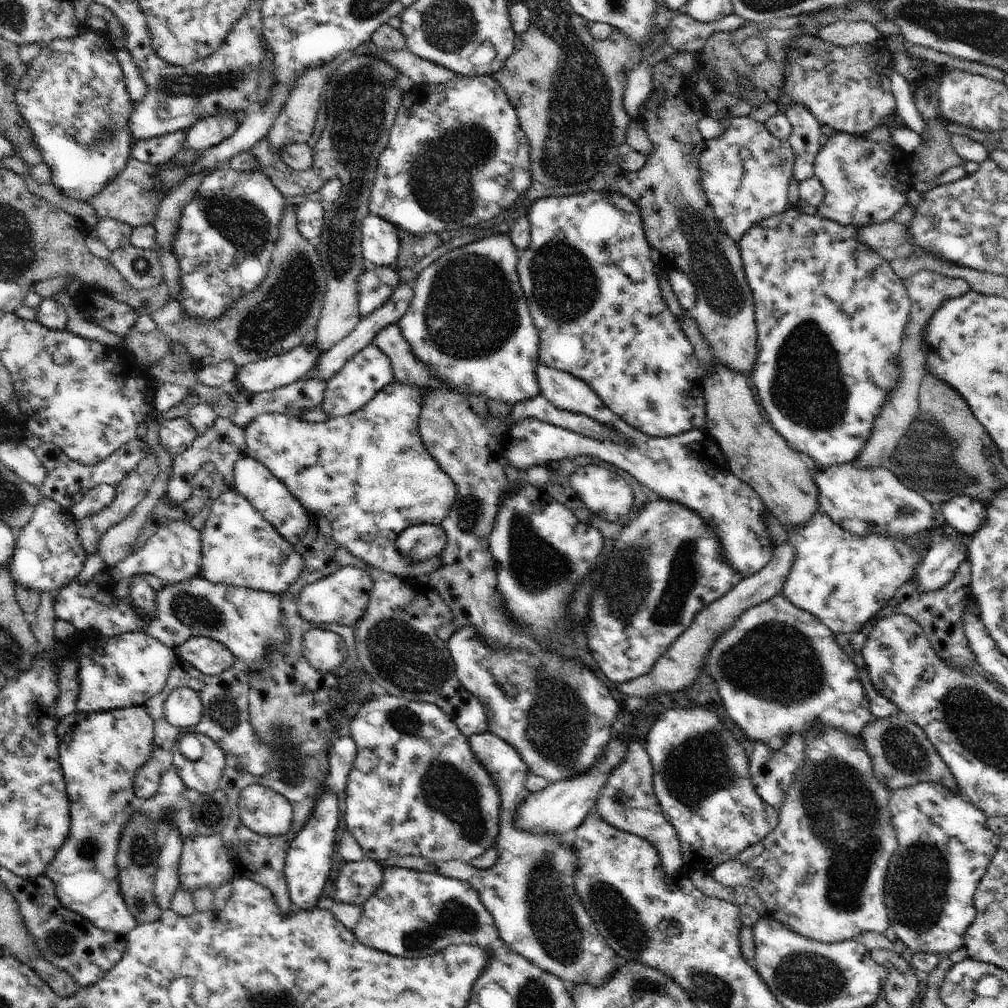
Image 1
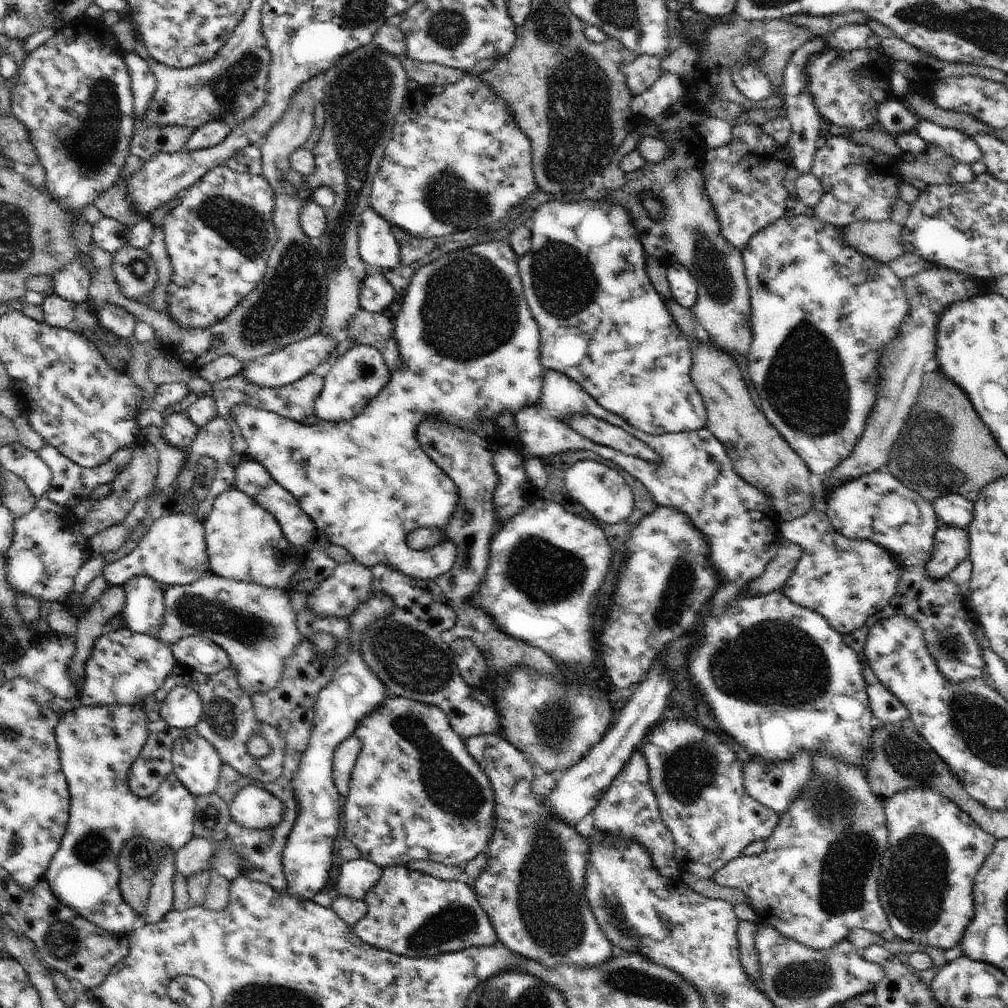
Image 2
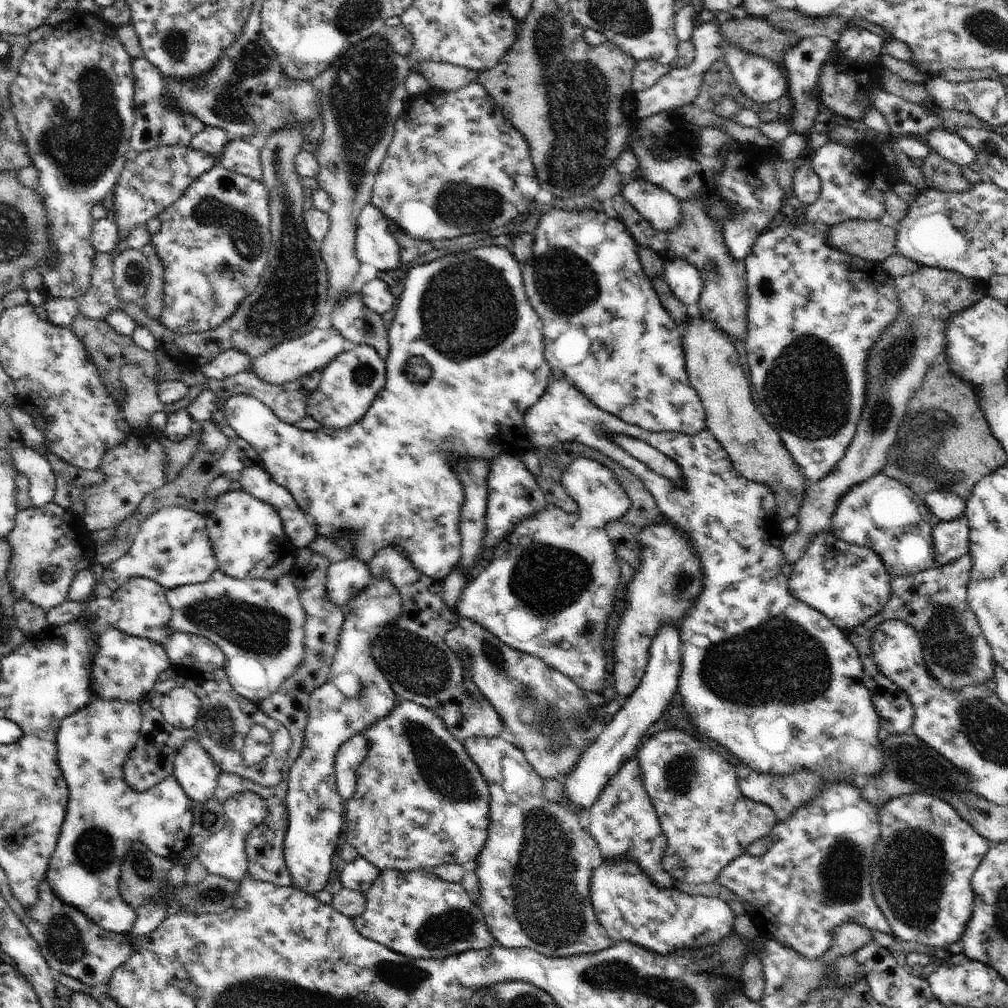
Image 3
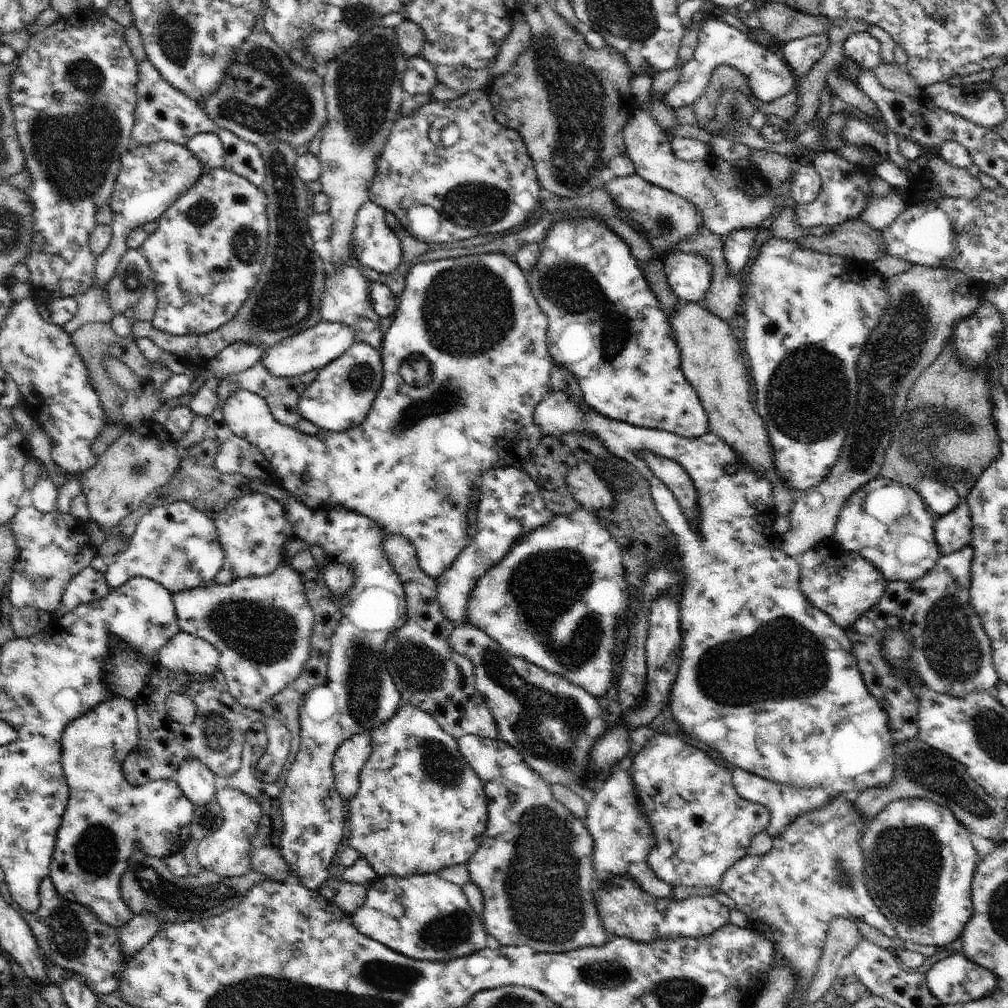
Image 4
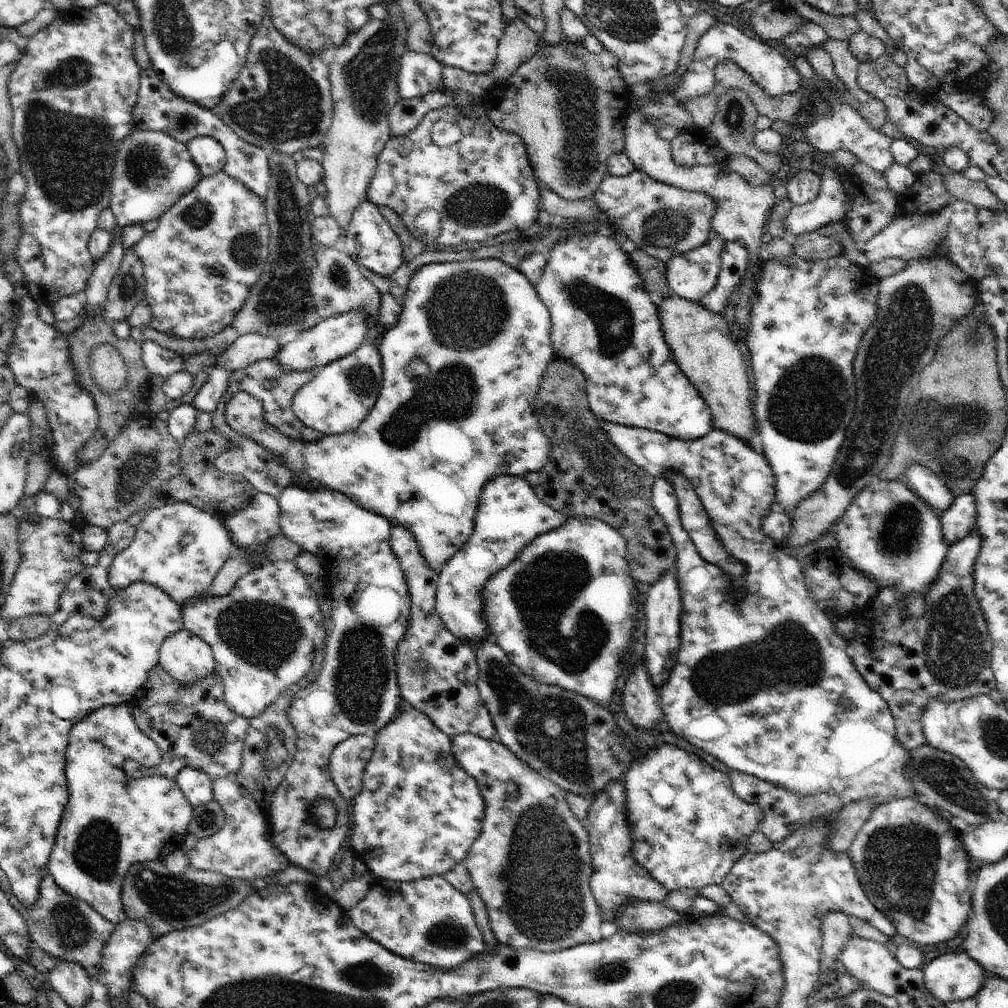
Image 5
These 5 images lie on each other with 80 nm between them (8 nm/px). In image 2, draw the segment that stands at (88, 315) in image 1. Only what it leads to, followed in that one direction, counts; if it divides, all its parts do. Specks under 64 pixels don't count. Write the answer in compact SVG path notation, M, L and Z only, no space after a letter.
M104 303L94 314L99 324L123 339L132 339L137 318L114 303Z

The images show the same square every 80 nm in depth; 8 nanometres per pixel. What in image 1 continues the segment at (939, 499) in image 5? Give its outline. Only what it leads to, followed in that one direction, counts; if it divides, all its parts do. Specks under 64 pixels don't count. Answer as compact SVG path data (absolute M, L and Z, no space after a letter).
M956 496L942 506L946 522L961 535L972 536L986 520L986 503L968 496Z

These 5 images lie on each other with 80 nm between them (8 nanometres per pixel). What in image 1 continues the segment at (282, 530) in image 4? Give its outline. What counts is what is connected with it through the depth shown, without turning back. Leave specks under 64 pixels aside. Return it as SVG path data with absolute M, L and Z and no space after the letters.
M235 489L220 494L214 500L206 523L200 532L202 568L198 577L206 578L213 584L230 584L238 588L250 588L282 595L298 580L304 568L304 558Z

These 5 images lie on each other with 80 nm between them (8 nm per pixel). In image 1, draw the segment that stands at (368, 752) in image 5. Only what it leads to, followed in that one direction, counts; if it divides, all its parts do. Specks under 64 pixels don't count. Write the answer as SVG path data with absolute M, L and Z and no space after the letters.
M347 733L334 740L329 752L329 766L326 772L328 784L334 787L335 791L345 791L357 750L354 740Z

